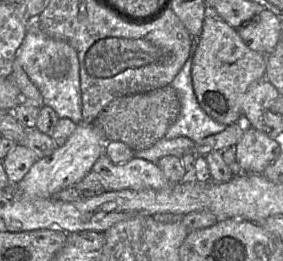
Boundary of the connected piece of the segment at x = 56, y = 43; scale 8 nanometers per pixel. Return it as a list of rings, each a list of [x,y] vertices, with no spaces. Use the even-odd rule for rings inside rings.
[[[34,20],[27,26],[23,42],[17,50],[16,60],[39,89],[44,105],[53,108],[59,118],[69,118],[78,125],[83,122],[79,60],[75,48],[63,40],[46,35]],[[61,58],[68,59],[69,69],[63,77],[54,77],[54,60]]]

